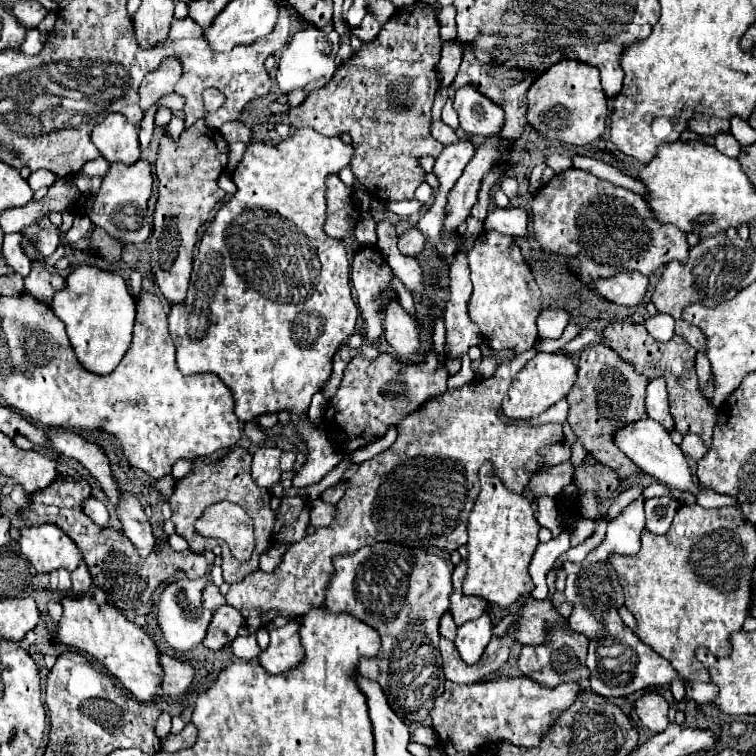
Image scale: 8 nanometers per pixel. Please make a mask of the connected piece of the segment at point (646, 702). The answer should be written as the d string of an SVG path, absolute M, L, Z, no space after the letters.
M648 692L642 698L636 700L636 714L640 718L640 722L650 728L652 732L662 732L668 726L668 702L656 694L656 692Z

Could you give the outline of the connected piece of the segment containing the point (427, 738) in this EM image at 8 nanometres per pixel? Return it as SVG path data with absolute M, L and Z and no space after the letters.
M420 726L420 728L416 728L412 732L412 740L420 742L420 744L426 744L426 746L436 746L438 744L438 736L436 736L432 726Z

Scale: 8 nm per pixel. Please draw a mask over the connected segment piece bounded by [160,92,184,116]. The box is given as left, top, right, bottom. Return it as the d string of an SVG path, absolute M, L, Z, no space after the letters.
M170 94L168 98L164 98L164 102L160 102L160 108L170 108L176 116L182 116L182 110L184 110L184 98L180 98L178 94Z

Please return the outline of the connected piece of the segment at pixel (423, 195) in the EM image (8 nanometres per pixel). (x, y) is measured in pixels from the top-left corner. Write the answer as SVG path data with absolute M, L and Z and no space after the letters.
M422 182L422 184L416 188L414 198L416 198L416 200L420 200L422 204L426 204L426 202L428 202L428 200L430 200L434 194L436 194L436 190L434 190L434 188L432 188L428 182Z

